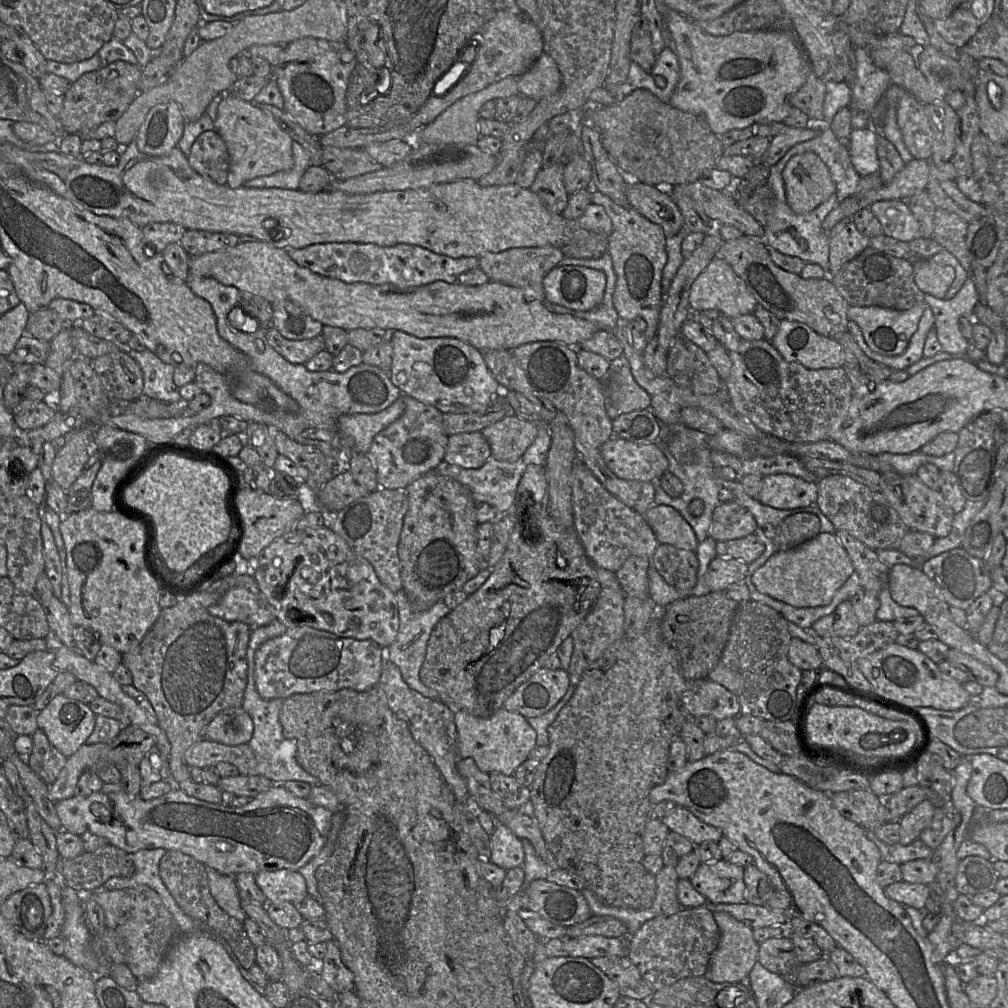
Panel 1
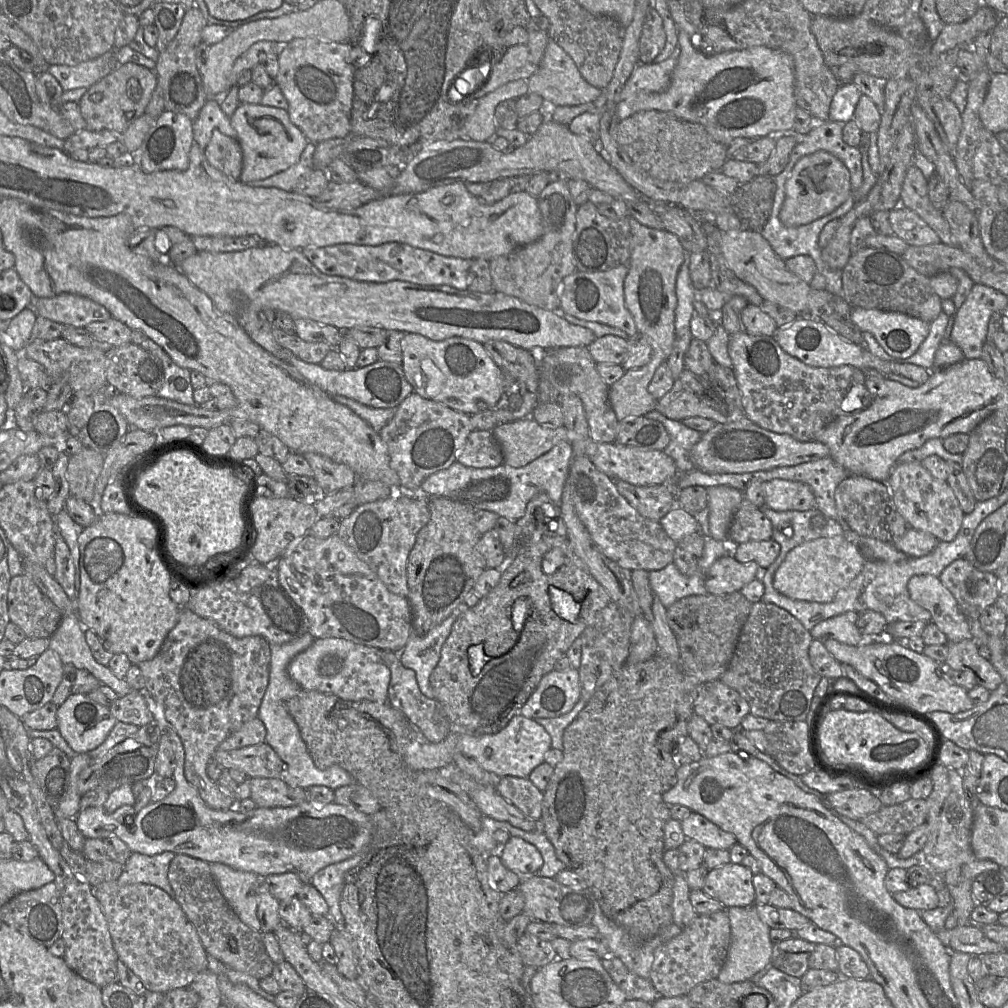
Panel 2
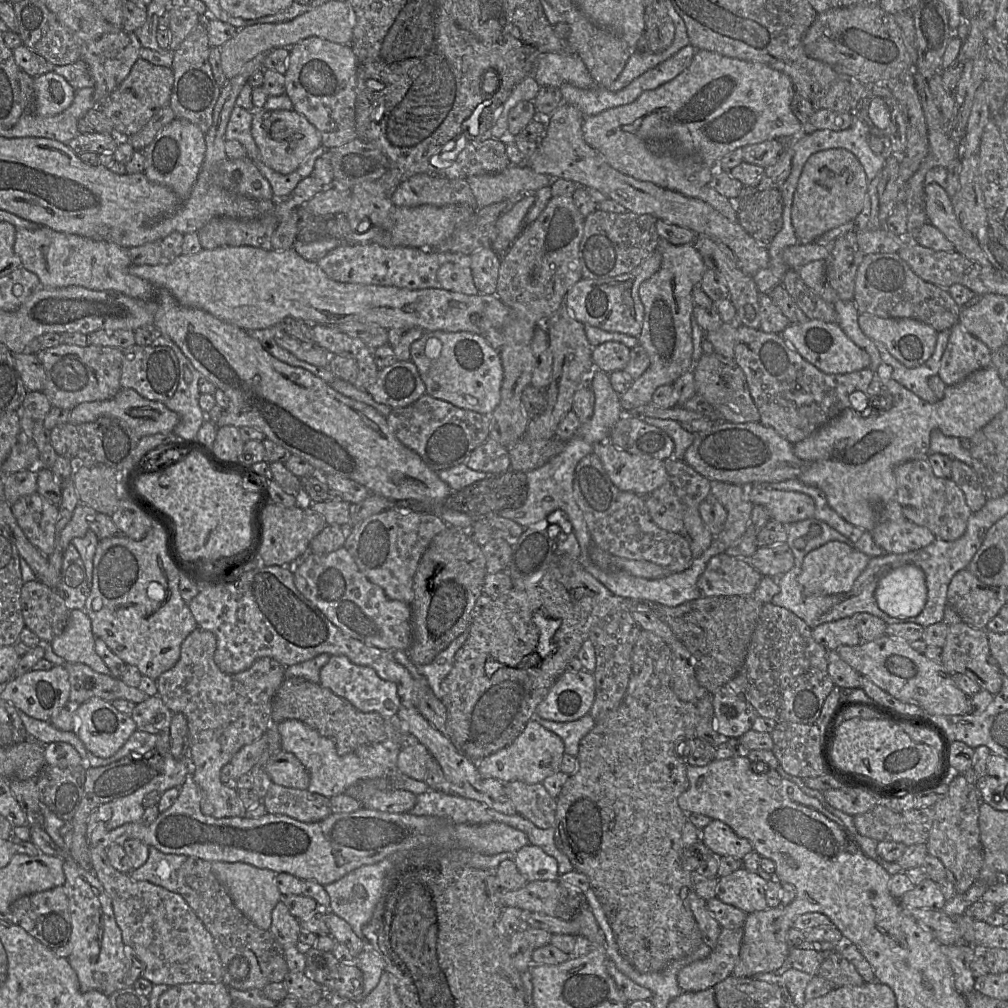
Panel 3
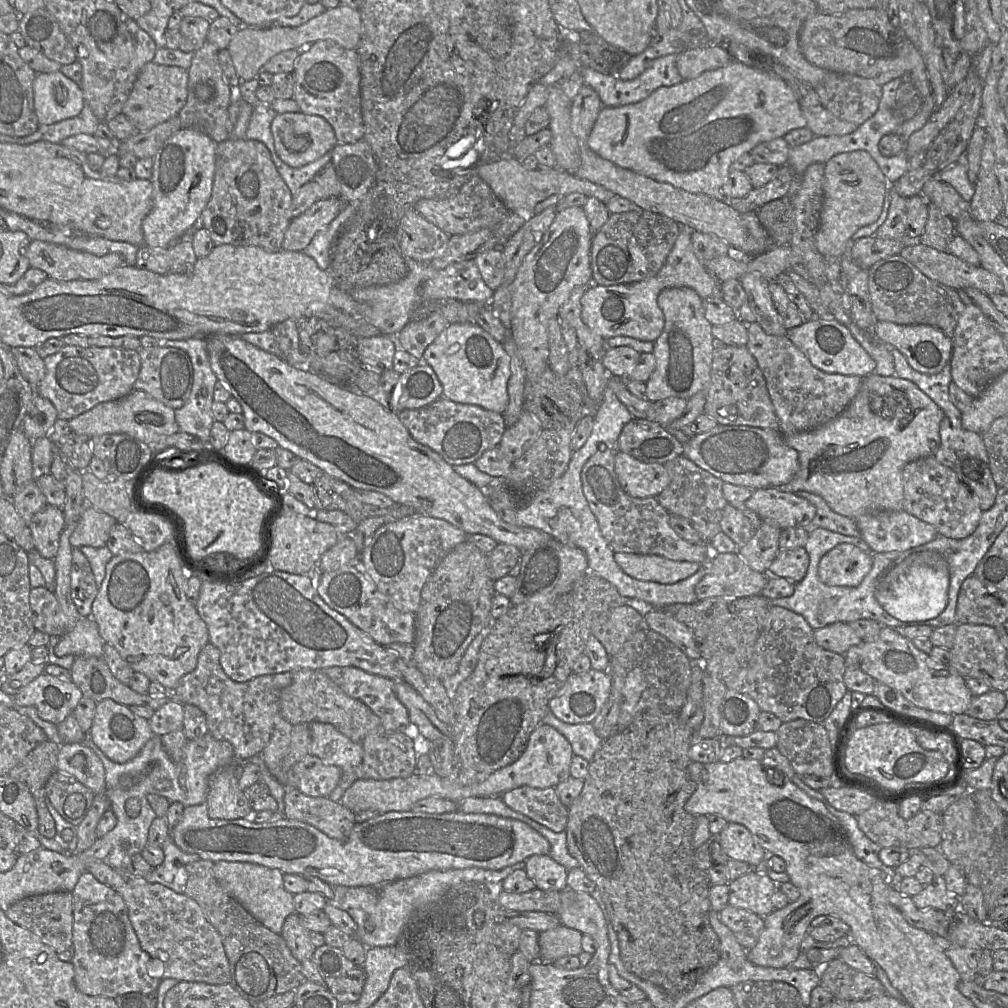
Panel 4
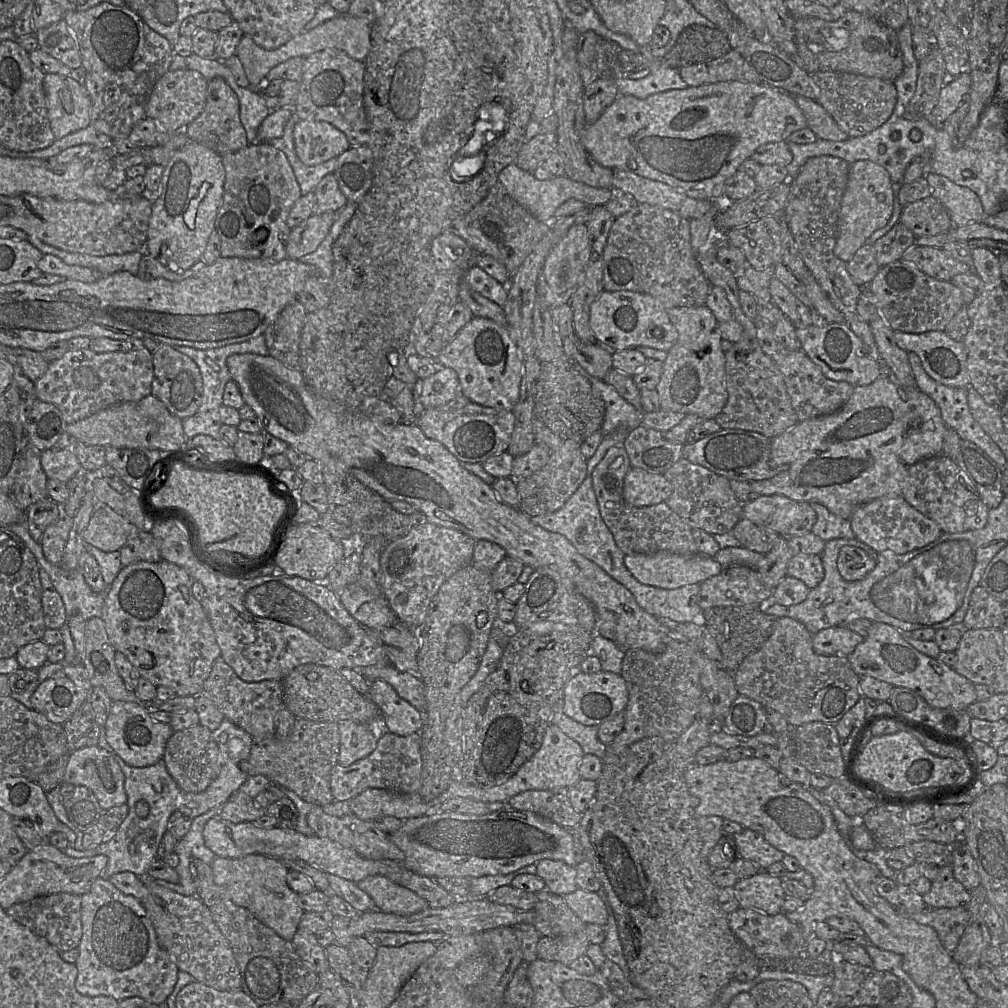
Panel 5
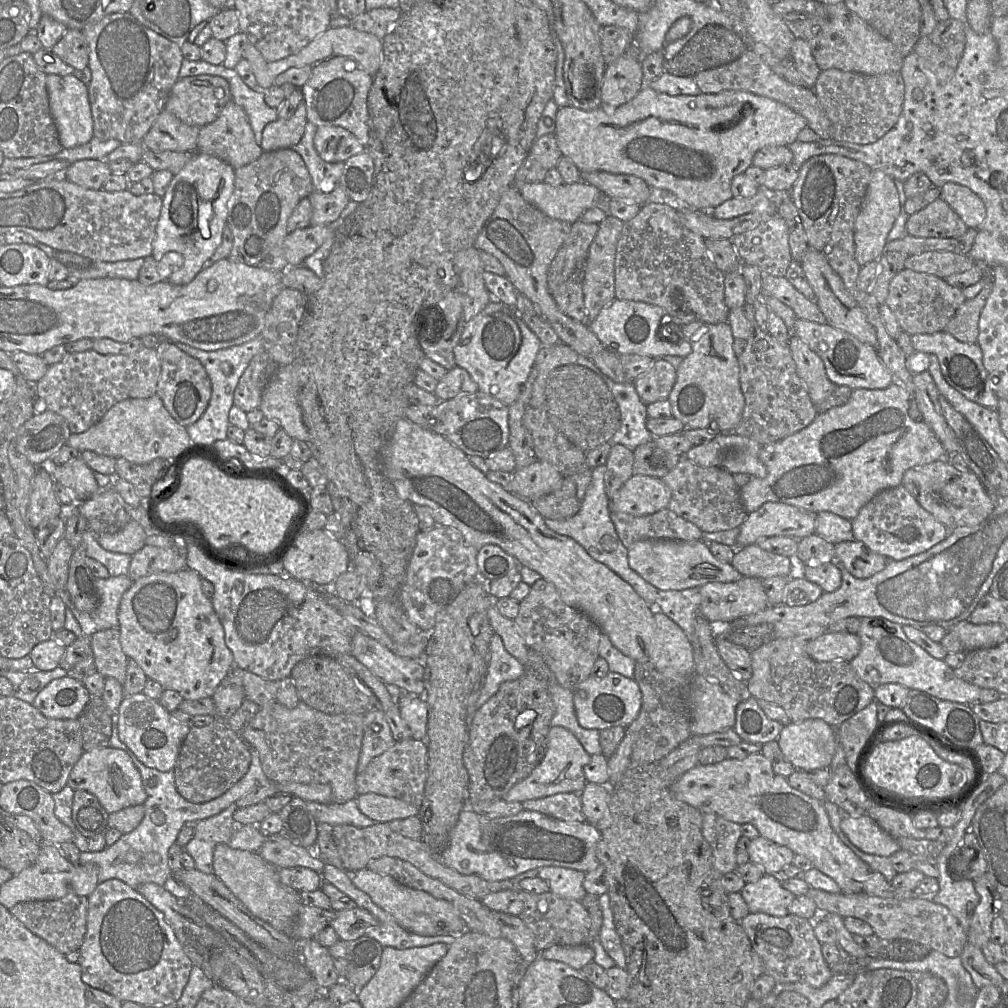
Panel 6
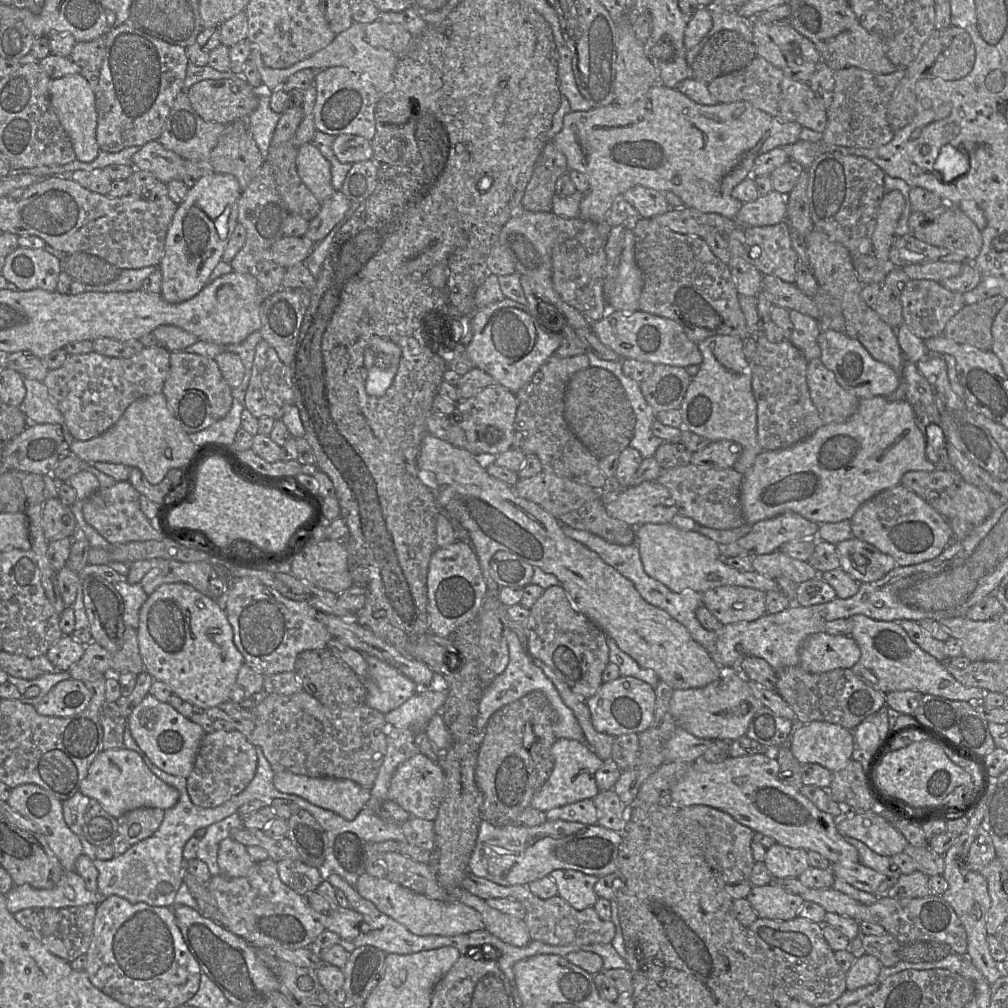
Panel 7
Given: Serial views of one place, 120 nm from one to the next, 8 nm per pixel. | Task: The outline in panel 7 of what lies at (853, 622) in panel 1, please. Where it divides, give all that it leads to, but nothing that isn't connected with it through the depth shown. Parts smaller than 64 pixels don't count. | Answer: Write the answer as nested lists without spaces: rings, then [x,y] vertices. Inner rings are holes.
[[[825,632],[806,637],[799,651],[799,665],[809,673],[851,669],[859,659],[860,648],[851,636]]]

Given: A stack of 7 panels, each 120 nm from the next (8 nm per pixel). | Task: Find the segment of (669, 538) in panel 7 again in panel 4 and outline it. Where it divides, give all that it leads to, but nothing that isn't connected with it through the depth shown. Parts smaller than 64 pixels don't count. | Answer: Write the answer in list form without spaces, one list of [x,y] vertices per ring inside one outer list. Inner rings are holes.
[[[615,552],[614,559],[629,576],[648,582],[674,584],[696,573],[702,564],[673,561],[658,555]]]

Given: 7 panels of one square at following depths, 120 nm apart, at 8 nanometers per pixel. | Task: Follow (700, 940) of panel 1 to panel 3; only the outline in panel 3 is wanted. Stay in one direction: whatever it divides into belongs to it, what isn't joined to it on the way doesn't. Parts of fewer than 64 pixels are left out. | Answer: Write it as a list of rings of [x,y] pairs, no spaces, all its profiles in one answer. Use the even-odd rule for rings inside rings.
[[[722,928],[717,945],[704,959],[684,966],[677,974],[683,992],[698,992],[713,988],[732,974],[738,961],[743,928]]]

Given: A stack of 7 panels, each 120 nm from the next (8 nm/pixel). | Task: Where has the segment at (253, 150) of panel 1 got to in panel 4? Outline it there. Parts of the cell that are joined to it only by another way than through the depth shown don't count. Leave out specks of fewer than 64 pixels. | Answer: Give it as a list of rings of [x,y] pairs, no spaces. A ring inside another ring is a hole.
[[[301,111],[276,114],[271,123],[271,132],[277,155],[293,168],[300,168],[317,160],[338,144],[335,131],[326,119]]]

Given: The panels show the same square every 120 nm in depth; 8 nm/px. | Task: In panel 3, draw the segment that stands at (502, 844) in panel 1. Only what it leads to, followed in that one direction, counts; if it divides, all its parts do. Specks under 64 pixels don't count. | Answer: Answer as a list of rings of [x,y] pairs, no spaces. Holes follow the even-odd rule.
[[[528,844],[519,849],[513,862],[527,881],[559,880],[558,863],[539,846]]]

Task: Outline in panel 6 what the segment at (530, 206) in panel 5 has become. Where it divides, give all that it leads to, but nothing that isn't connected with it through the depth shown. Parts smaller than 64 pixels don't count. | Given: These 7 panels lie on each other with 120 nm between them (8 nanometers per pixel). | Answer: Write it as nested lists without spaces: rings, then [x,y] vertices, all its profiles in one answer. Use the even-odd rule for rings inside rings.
[[[579,181],[559,186],[546,182],[525,183],[518,188],[521,196],[550,218],[574,223],[582,213],[595,205],[606,207],[608,199],[593,185]]]

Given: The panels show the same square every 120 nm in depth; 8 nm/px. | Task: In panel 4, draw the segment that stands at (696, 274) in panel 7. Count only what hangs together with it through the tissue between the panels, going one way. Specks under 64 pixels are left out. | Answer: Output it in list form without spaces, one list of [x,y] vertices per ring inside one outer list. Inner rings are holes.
[[[641,208],[630,212],[610,214],[607,222],[591,239],[589,262],[593,283],[612,286],[639,282],[655,276],[665,264],[682,228],[682,224],[668,217]]]

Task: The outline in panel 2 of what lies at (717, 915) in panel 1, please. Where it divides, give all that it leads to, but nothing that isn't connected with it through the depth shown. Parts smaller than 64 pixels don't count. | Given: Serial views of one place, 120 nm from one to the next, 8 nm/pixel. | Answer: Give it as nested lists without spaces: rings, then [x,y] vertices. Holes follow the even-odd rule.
[[[729,907],[725,911],[730,920],[731,942],[717,979],[722,983],[750,980],[757,972],[771,964],[774,944],[770,939],[771,928],[759,918],[754,907]]]

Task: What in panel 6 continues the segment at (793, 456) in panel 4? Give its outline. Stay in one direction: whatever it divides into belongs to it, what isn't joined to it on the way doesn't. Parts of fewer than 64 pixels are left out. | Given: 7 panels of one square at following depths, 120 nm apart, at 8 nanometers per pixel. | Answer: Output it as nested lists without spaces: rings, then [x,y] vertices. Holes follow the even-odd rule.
[[[719,433],[708,443],[693,446],[684,457],[709,468],[718,468],[734,474],[745,473],[764,478],[765,466],[760,460],[762,445],[738,434]]]

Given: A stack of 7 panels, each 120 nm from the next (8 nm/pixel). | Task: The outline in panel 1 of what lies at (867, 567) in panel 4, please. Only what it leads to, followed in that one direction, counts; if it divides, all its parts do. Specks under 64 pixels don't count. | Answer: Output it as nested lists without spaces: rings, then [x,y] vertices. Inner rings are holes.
[[[819,533],[814,538],[788,550],[780,550],[773,554],[752,575],[751,581],[756,589],[771,598],[797,608],[821,607],[828,605],[836,591],[854,572],[851,559],[839,542],[835,533]]]

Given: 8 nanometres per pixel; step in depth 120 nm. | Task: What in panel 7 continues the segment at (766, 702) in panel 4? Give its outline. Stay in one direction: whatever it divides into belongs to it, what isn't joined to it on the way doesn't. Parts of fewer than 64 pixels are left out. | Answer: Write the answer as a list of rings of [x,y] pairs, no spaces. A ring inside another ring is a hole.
[[[800,665],[777,669],[776,692],[790,706],[803,724],[826,721],[854,730],[868,716],[886,705],[886,693],[864,684],[851,669],[809,673]]]

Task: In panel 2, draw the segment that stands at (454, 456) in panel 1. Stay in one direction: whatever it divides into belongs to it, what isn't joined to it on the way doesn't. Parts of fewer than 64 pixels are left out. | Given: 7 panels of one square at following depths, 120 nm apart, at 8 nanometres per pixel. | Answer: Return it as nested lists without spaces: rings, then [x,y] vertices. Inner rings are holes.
[[[473,430],[456,462],[472,468],[494,468],[503,464],[503,454],[491,431]]]

